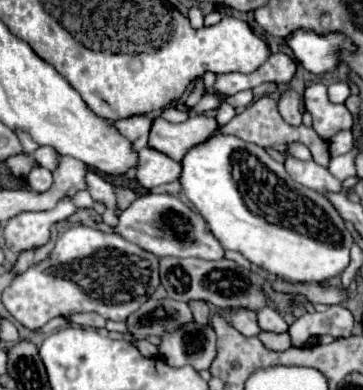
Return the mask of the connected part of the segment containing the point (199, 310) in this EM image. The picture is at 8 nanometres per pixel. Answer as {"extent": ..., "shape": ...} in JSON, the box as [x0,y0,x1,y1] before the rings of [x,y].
{"extent":[188,300,210,324],"shape":[[[192,300],[188,302],[192,314],[194,314],[194,320],[198,324],[208,324],[208,318],[210,318],[210,310],[208,310],[208,304],[202,302],[202,300]]]}

